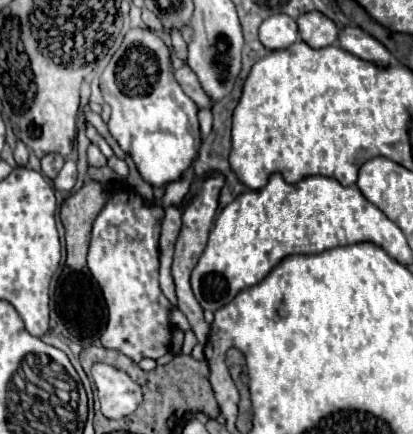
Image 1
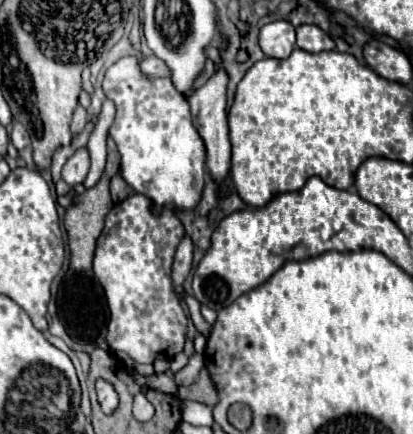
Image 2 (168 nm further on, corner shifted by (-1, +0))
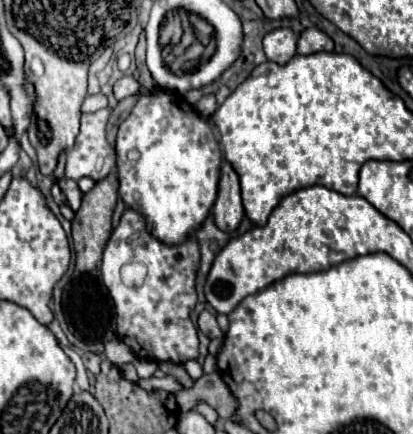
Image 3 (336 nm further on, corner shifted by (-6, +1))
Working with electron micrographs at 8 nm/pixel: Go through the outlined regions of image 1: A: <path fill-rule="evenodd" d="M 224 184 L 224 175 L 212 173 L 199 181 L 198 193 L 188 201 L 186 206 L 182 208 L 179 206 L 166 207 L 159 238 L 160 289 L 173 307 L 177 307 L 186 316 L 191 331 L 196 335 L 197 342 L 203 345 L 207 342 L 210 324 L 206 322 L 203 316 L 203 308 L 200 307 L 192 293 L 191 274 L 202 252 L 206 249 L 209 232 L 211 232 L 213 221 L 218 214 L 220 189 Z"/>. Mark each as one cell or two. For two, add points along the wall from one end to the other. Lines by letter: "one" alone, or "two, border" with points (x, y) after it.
A: two, border (182, 208), (182, 223), (174, 244), (171, 263), (171, 275), (177, 306)

